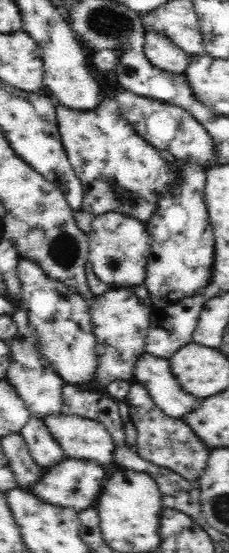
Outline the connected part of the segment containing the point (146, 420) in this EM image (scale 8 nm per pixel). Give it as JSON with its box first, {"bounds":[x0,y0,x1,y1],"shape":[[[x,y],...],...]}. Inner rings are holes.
{"bounds":[124,382,211,484],"shape":[[[132,382],[127,396],[124,398],[129,406],[130,421],[136,427],[134,448],[144,460],[169,468],[182,478],[196,484],[208,464],[211,449],[200,438],[194,436],[192,428],[184,421],[167,416],[153,401],[149,392],[140,384]]]}

